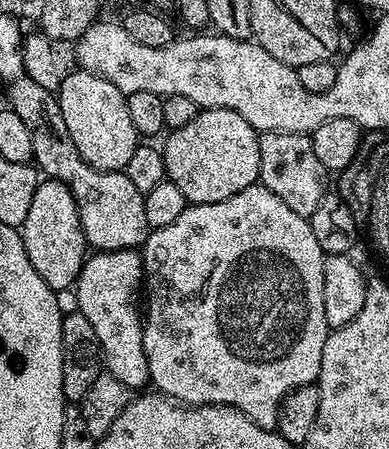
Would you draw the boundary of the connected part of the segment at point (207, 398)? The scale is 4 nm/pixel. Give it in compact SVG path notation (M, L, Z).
M255 182L246 189L242 189L242 193L234 193L234 197L226 197L226 201L191 204L184 210L182 217L178 217L178 221L173 221L171 225L166 225L165 227L157 227L149 230L148 237L142 244L142 254L144 256L142 287L146 292L146 303L148 299L148 308L145 306L142 311L142 322L144 324L144 348L146 349L146 361L148 362L148 378L151 386L155 388L159 394L167 395L170 399L175 399L176 402L181 405L191 405L193 407L223 405L225 407L233 407L242 413L246 413L246 417L250 417L250 421L254 421L258 425L269 429L275 428L276 412L280 410L280 403L284 400L284 396L289 395L291 391L298 389L302 385L313 385L319 380L320 370L322 369L322 345L326 345L326 337L330 330L328 322L326 321L326 304L322 302L324 260L326 256L322 245L318 245L318 237L314 237L314 229L312 228L311 222L309 222L305 216L294 213L294 209L289 209L275 193L270 193L270 189L266 189L259 182Z

